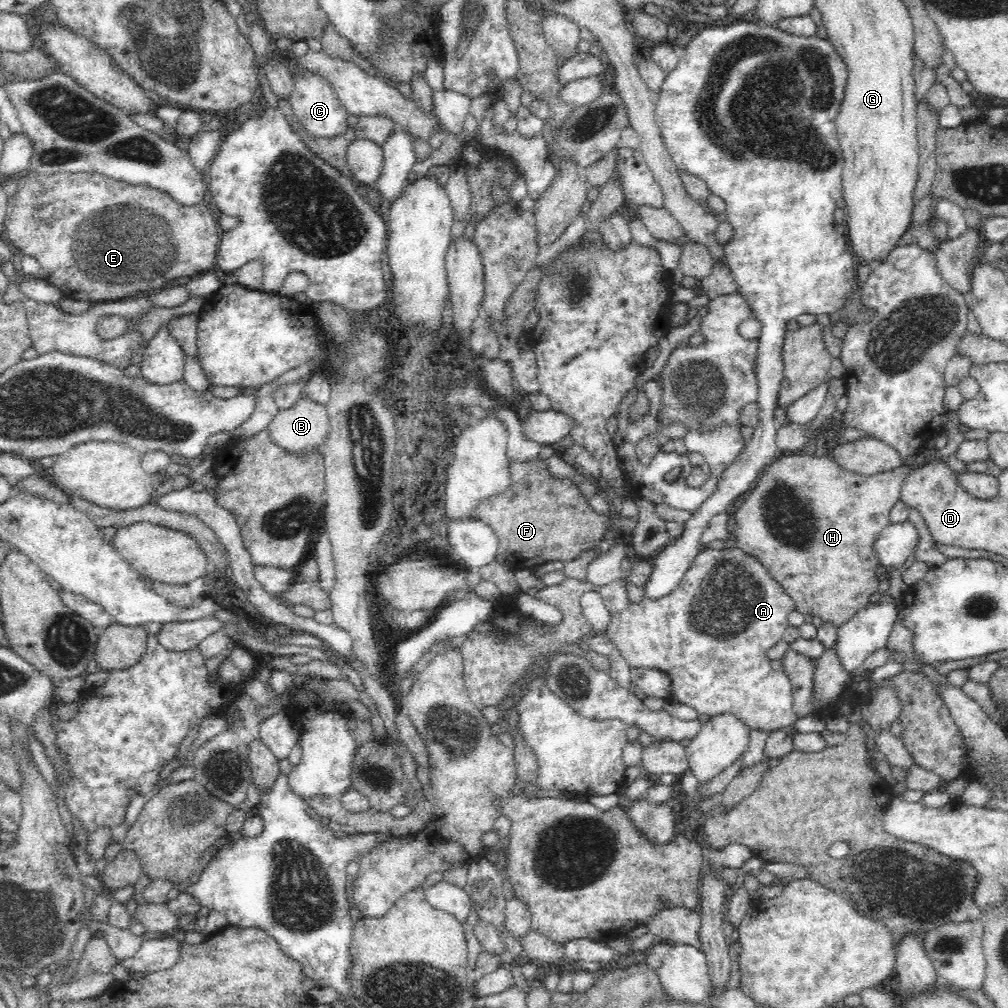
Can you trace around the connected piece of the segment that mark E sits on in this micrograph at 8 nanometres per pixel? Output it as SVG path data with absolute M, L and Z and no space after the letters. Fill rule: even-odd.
M29 171L18 180L18 190L9 197L3 238L20 249L20 255L36 259L44 271L43 278L56 285L64 297L93 303L119 301L148 293L151 288L160 289L168 280L184 276L195 278L216 267L221 231L208 207L203 201L198 205L182 205L163 189L148 184L132 185L107 174L80 172L44 175ZM40 198L48 198L48 202L56 204L58 216L52 220L34 220L34 208Z

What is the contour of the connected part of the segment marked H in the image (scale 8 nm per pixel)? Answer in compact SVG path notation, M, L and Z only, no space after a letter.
M790 454L790 456L776 459L772 464L768 464L766 472L758 480L756 487L731 516L731 531L732 537L736 541L736 548L743 549L744 552L759 557L759 560L770 569L775 579L779 581L779 584L782 584L782 587L791 596L791 599L795 601L795 610L800 614L820 616L823 622L830 622L830 624L838 628L845 621L848 621L848 618L860 609L862 605L872 600L874 594L880 594L880 596L885 594L884 591L878 589L879 578L876 575L876 570L878 570L880 561L878 561L876 551L874 551L874 542L876 542L876 538L881 530L884 530L884 527L891 523L889 514L891 508L900 501L900 488L904 484L904 478L910 476L917 467L918 465L902 465L885 473L862 476L860 473L842 470L838 464L832 462L826 456L818 458L818 456L810 456L807 454Z

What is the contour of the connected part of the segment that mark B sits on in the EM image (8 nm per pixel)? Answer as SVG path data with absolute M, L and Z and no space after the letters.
M301 394L296 404L290 408L279 410L278 414L267 426L271 440L292 454L306 454L310 449L318 448L323 454L321 447L326 442L326 436L330 432L330 417L324 404L312 402L307 394Z

